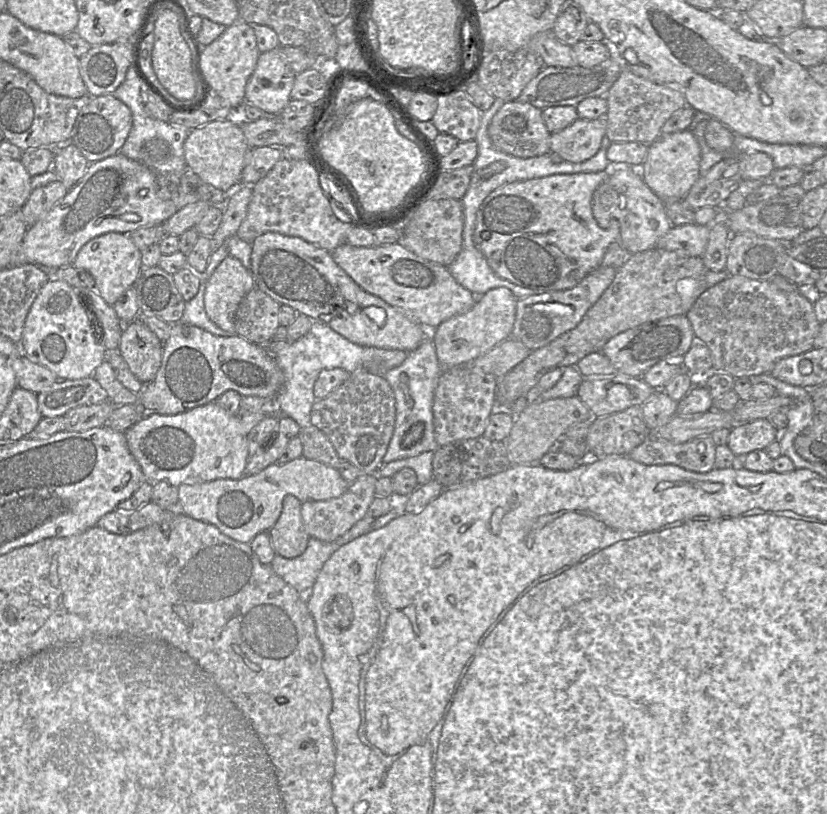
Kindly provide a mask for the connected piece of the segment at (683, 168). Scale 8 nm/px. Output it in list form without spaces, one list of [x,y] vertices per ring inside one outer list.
[[[690,129],[661,135],[649,145],[648,154],[639,169],[645,184],[662,200],[682,200],[700,177],[701,148]]]

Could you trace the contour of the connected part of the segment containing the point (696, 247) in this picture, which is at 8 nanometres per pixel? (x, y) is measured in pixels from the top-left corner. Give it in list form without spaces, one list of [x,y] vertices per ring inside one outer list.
[[[687,224],[672,226],[659,240],[659,249],[678,251],[687,256],[701,257],[705,252],[710,236],[710,226]]]

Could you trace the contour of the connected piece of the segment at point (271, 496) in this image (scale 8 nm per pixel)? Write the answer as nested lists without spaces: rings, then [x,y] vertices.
[[[303,456],[284,464],[273,463],[256,474],[244,475],[239,479],[215,479],[211,481],[185,480],[178,488],[178,507],[180,512],[215,525],[223,534],[242,543],[250,543],[261,532],[269,531],[278,520],[283,499],[286,495],[293,495],[300,502],[309,500],[329,500],[341,496],[350,486],[342,478],[338,469],[325,465]]]

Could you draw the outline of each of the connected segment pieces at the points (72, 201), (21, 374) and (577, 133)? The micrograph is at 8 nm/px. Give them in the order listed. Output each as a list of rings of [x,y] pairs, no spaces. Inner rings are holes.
[[[118,152],[90,163],[84,177],[70,188],[64,198],[42,219],[28,228],[18,249],[18,265],[34,264],[48,271],[72,266],[80,249],[91,239],[108,232],[129,235],[139,228],[162,224],[185,206],[200,200],[209,200],[212,190],[216,189],[203,182],[193,171],[186,169],[176,191],[170,193],[166,191],[166,187],[159,187],[156,175],[147,166]]]
[[[22,354],[14,362],[17,385],[36,394],[49,389],[56,381],[57,376],[47,367],[34,363]]]
[[[606,116],[597,119],[579,118],[561,131],[551,134],[550,151],[560,155],[564,161],[572,163],[584,162],[599,151],[603,137],[606,135]]]

